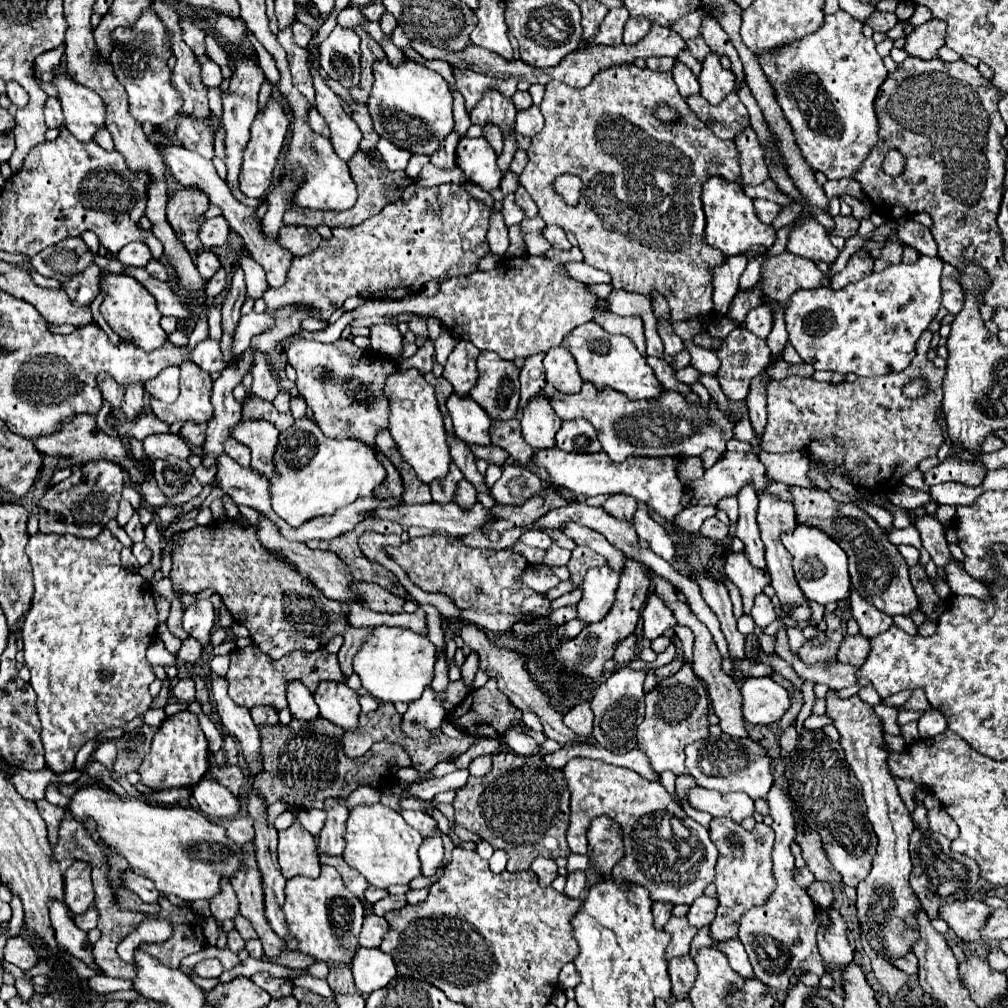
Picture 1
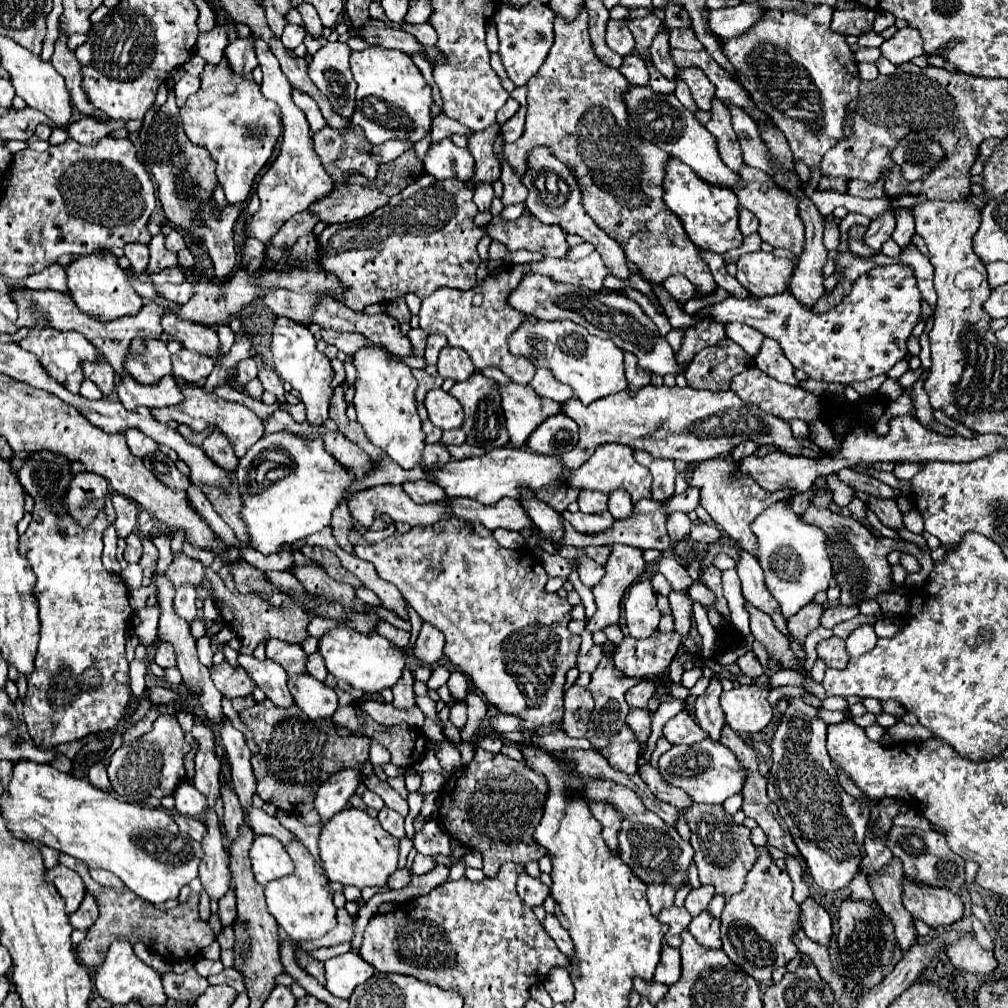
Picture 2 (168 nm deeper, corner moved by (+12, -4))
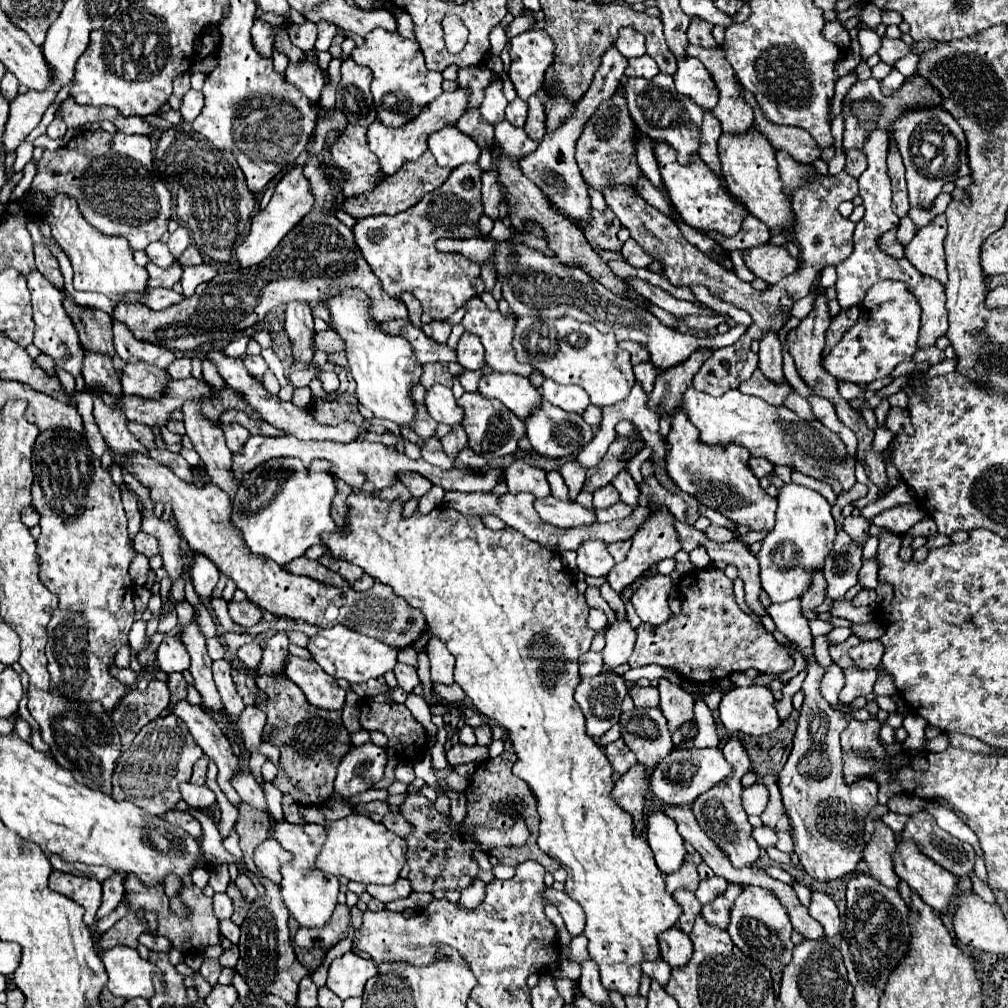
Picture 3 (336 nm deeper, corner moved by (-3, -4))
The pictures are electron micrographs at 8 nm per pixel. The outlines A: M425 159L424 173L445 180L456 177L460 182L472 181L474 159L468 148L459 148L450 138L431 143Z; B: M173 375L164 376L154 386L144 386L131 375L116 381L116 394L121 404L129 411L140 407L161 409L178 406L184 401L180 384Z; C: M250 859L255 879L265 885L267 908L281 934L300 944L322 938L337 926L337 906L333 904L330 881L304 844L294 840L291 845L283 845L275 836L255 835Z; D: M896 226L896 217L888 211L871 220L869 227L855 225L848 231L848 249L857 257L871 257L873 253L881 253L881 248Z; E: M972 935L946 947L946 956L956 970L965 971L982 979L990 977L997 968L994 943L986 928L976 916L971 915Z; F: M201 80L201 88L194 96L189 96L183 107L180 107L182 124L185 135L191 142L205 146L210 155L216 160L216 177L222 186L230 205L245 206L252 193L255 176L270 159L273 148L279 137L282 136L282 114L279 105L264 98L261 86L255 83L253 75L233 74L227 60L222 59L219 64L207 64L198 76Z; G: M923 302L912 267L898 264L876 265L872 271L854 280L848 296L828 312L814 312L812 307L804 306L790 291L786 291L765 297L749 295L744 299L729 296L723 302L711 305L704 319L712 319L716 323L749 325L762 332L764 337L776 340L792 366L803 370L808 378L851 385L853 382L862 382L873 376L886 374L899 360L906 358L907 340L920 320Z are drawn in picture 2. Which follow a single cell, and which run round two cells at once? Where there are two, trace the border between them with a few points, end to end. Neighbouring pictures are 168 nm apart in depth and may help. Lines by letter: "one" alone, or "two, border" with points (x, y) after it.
A: one
B: one
C: two, border (286, 845), (284, 850), (292, 861), (293, 871), (283, 877), (273, 879), (265, 885)
D: two, border (867, 227), (862, 235), (862, 241), (874, 252)
E: two, border (973, 934), (975, 940), (984, 949), (993, 953)
F: one
G: one

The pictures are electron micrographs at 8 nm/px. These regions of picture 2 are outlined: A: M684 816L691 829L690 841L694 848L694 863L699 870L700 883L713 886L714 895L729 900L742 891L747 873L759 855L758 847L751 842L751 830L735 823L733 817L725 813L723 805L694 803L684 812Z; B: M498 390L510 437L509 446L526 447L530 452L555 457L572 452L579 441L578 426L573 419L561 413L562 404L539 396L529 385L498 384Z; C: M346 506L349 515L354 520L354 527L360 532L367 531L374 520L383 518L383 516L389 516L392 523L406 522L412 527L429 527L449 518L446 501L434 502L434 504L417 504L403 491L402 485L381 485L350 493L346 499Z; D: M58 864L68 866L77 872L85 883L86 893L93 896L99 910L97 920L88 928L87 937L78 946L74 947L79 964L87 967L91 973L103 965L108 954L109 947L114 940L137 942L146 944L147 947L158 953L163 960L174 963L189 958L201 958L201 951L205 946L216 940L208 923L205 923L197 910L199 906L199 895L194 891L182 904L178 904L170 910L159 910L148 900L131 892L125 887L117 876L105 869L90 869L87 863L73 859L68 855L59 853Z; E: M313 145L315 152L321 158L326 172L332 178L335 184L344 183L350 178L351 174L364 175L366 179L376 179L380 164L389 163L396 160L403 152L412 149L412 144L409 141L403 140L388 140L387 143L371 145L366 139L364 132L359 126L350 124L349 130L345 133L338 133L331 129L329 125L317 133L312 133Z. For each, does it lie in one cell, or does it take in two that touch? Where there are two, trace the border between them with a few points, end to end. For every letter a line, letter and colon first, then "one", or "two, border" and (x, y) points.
A: one
B: two, border (560, 413), (554, 413), (547, 417), (528, 436), (525, 441), (526, 446)
C: one
D: two, border (90, 869), (89, 875), (102, 885), (116, 888), (124, 887)
E: one

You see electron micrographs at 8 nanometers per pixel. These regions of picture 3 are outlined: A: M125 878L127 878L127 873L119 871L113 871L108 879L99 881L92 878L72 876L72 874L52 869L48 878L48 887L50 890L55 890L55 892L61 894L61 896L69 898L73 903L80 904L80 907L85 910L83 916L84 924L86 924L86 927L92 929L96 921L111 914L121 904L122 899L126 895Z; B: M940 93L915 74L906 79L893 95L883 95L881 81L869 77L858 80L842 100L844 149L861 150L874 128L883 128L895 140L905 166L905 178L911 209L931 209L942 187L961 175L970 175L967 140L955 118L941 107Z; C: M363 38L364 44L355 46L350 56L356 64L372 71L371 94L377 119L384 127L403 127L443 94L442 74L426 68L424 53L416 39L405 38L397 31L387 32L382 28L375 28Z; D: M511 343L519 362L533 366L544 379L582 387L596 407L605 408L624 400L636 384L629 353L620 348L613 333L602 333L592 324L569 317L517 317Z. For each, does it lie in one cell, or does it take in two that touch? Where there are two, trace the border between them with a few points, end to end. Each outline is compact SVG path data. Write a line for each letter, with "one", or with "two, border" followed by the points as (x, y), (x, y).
A: two, border (101, 881), (102, 896), (94, 916), (95, 921)
B: two, border (939, 106), (919, 106), (908, 109), (891, 125), (891, 136), (893, 138)
C: one
D: one

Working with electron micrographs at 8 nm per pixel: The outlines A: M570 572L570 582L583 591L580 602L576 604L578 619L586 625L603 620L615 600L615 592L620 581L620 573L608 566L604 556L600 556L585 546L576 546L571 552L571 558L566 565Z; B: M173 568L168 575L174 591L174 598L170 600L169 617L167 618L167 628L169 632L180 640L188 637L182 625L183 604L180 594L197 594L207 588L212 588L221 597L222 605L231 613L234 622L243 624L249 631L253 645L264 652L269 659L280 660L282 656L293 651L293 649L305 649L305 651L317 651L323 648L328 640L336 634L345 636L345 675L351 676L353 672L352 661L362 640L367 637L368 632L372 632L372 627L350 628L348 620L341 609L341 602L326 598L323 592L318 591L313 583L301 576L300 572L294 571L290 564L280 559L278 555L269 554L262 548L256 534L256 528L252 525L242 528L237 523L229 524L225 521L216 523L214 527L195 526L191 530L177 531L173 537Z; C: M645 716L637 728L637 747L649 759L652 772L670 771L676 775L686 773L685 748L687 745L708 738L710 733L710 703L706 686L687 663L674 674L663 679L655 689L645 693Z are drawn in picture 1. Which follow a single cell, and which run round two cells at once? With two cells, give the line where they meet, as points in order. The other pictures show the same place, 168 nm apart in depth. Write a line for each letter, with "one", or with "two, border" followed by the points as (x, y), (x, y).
A: two, border (607, 565), (591, 567), (584, 574), (580, 587)
B: one
C: one

